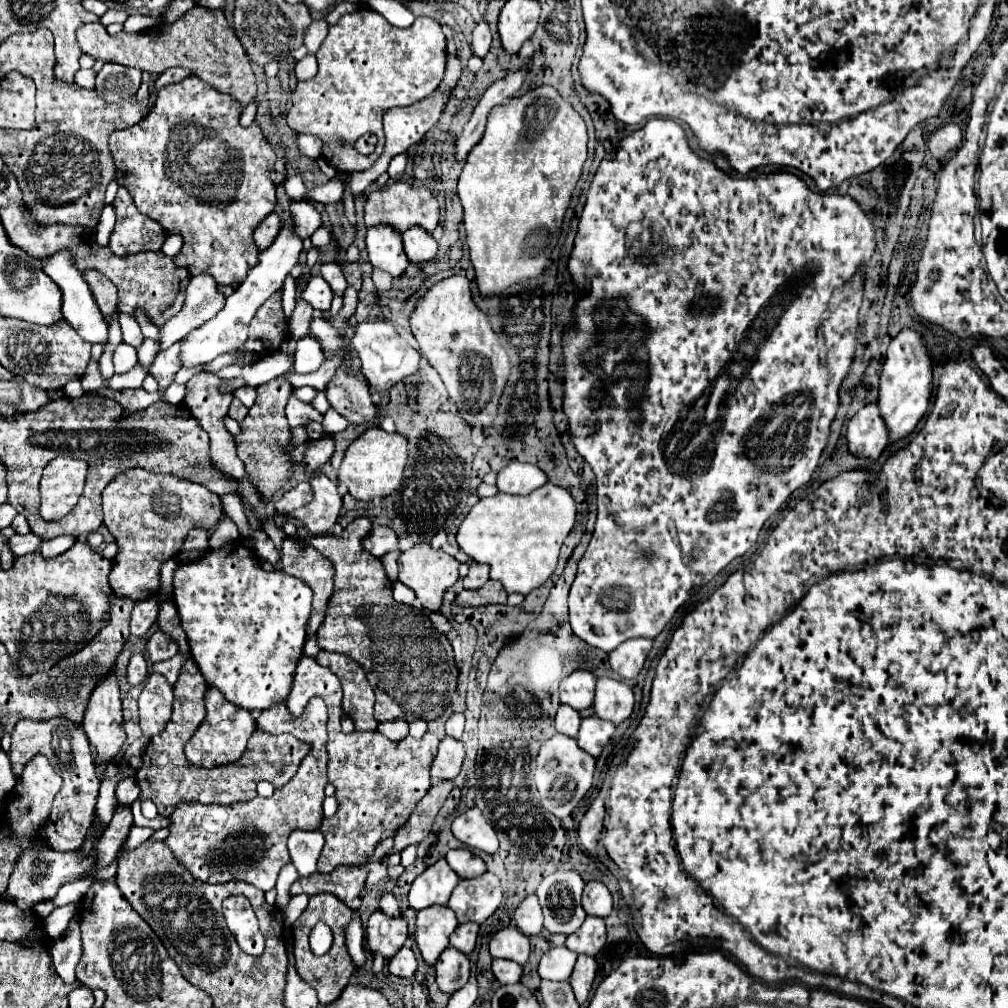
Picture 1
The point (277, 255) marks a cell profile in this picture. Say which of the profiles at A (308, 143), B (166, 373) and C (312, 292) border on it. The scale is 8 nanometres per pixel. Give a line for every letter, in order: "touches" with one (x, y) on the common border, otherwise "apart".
A: apart
B: touches (180, 352)
C: apart

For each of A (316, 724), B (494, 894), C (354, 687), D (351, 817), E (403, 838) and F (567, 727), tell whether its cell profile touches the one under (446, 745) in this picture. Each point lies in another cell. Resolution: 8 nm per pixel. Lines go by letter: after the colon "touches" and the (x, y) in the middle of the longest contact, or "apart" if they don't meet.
A: apart
B: apart
C: apart
D: touches (431, 762)
E: touches (443, 779)
F: apart

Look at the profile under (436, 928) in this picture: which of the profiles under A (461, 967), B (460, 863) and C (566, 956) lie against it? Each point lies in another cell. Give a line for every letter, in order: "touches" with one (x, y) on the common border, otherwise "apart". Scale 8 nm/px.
A: touches (439, 955)
B: apart
C: apart

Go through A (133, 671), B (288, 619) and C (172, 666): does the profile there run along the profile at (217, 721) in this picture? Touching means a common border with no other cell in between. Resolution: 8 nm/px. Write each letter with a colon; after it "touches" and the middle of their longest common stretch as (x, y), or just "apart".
A: apart
B: touches (230, 700)
C: apart

